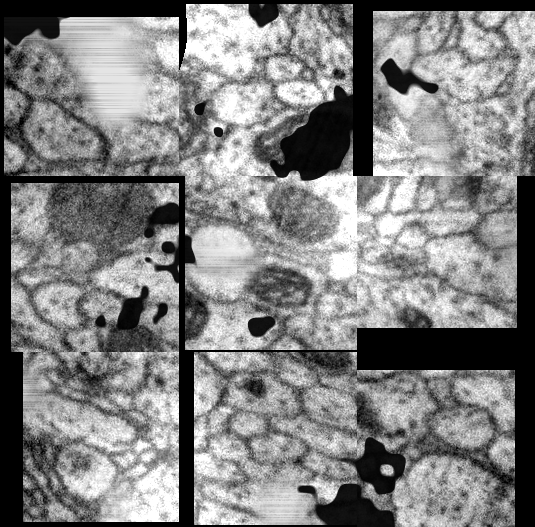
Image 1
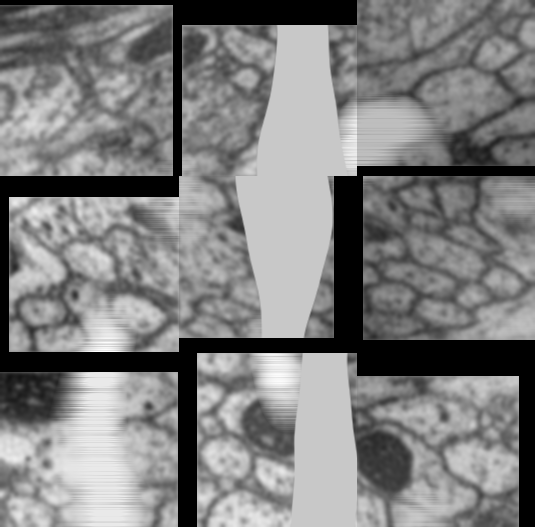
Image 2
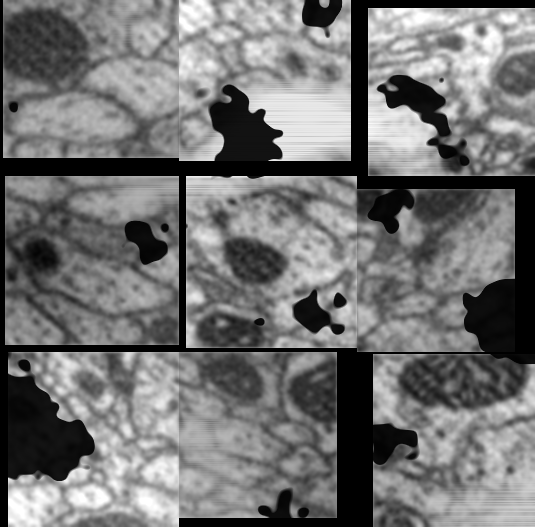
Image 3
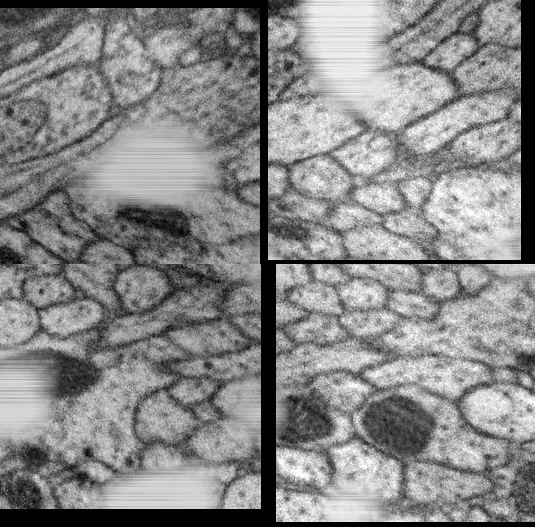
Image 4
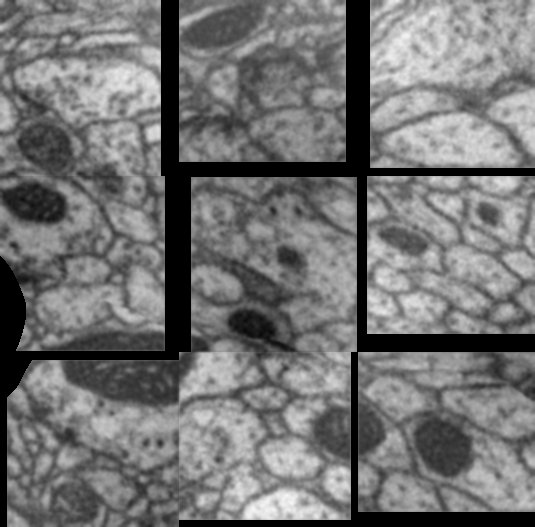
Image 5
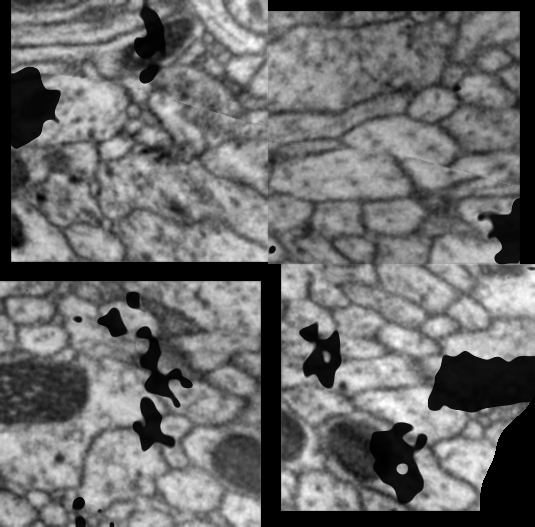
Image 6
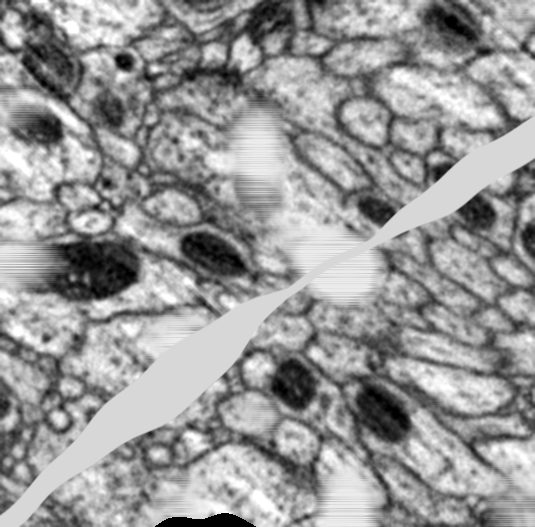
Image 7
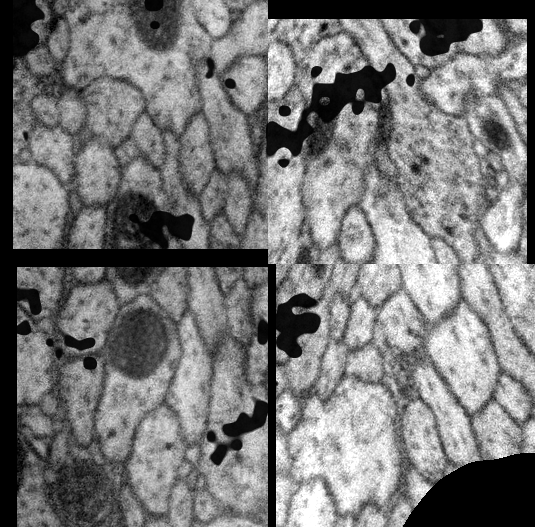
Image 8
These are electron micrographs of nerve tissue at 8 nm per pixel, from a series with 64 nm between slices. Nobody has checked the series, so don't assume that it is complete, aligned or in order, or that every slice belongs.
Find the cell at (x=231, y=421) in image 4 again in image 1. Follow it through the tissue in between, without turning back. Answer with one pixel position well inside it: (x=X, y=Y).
(x=468, y=428)

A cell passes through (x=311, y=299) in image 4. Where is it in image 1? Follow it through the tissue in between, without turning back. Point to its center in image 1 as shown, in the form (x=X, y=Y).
(x=228, y=447)

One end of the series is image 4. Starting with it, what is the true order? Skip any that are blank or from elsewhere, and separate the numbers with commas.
4, 8, 2, 6, 5, 7, 3, 1

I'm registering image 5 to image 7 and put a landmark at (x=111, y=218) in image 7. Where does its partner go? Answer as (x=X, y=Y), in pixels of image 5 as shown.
(x=126, y=293)

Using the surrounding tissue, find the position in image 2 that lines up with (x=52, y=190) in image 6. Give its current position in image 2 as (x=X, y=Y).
(x=40, y=210)

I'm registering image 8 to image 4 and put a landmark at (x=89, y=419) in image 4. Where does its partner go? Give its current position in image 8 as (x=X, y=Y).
(x=111, y=31)

